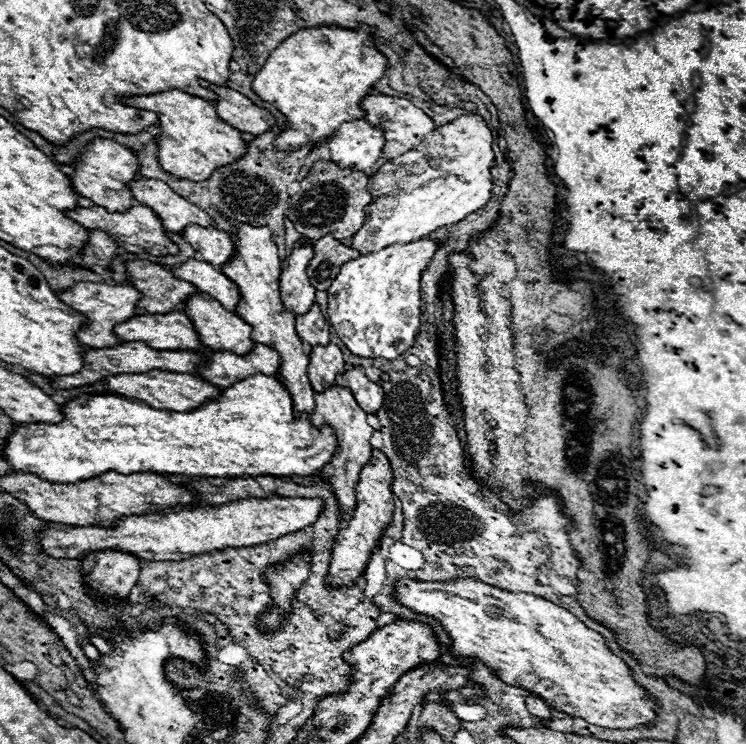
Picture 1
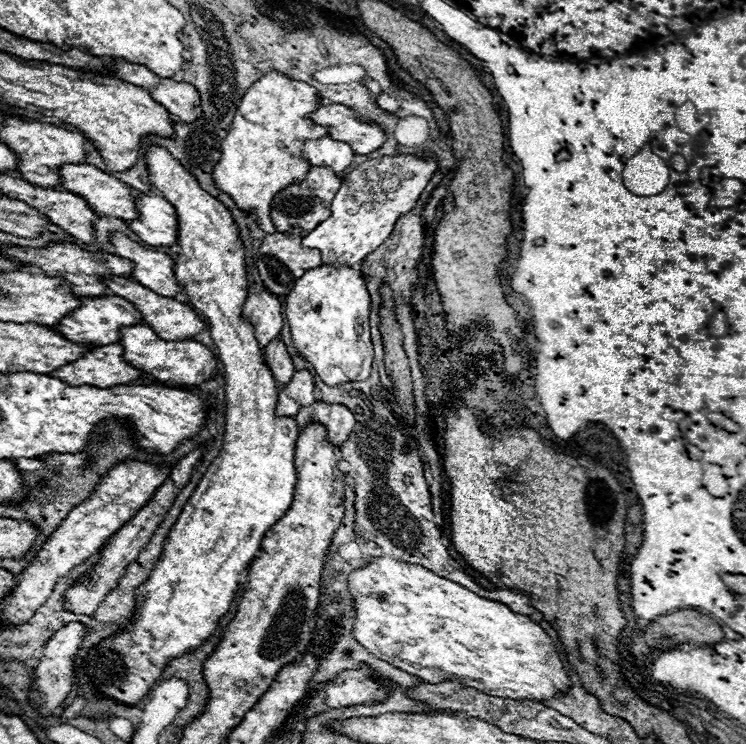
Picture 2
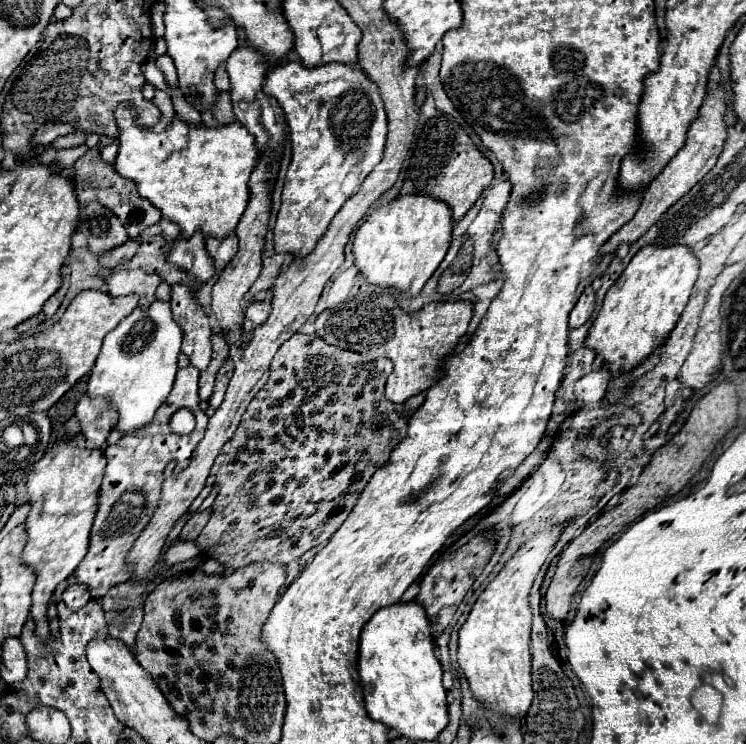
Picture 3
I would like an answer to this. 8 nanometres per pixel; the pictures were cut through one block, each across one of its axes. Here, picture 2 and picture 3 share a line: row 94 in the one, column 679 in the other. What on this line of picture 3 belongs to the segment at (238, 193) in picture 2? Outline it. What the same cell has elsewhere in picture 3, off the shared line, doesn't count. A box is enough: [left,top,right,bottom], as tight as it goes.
[586,244,698,376]

